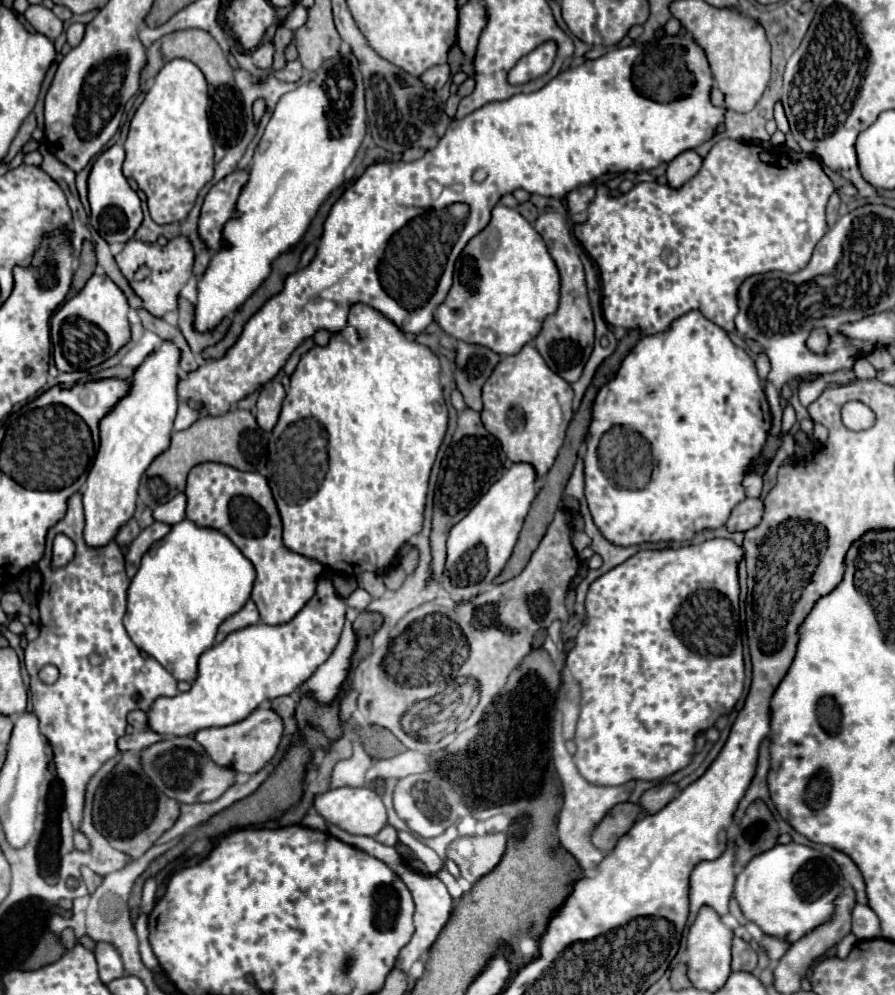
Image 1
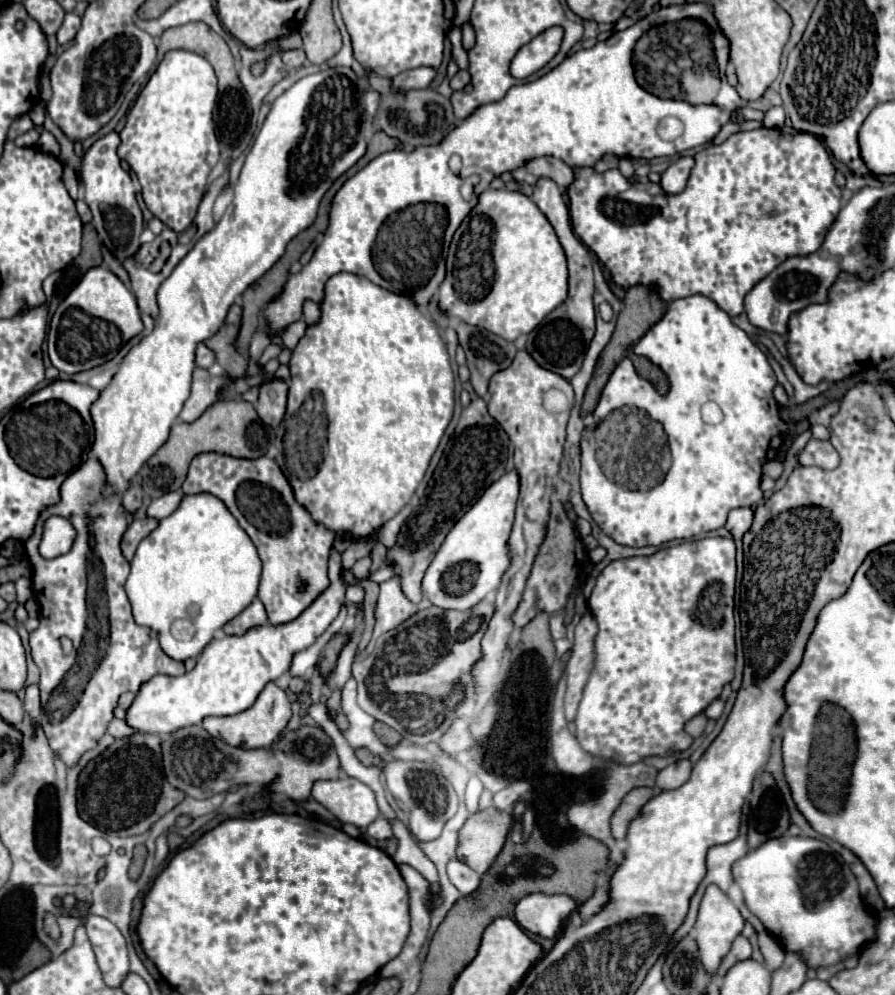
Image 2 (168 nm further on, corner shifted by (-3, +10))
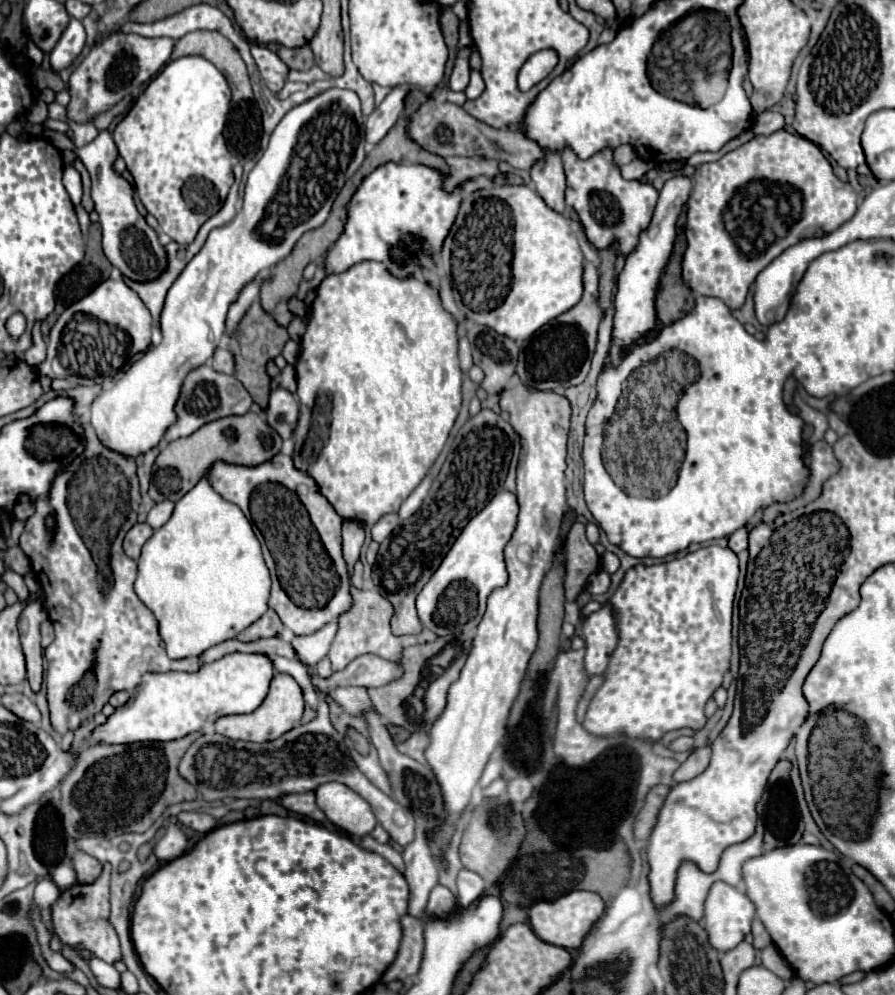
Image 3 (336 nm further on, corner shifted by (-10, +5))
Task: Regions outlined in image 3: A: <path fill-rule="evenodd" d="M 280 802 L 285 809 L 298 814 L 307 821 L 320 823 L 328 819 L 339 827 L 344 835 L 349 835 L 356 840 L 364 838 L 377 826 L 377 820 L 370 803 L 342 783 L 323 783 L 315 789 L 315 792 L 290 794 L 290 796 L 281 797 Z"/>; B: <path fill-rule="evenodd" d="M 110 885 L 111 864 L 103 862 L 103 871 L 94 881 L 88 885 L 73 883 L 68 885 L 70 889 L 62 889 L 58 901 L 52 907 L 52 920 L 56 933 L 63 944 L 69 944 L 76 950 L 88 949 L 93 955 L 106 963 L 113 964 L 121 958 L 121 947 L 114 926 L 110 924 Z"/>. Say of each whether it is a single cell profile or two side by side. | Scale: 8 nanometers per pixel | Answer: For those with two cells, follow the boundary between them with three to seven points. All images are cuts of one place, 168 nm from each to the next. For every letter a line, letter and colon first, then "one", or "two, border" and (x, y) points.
A: two, border (315, 792), (316, 804), (327, 818)
B: one

